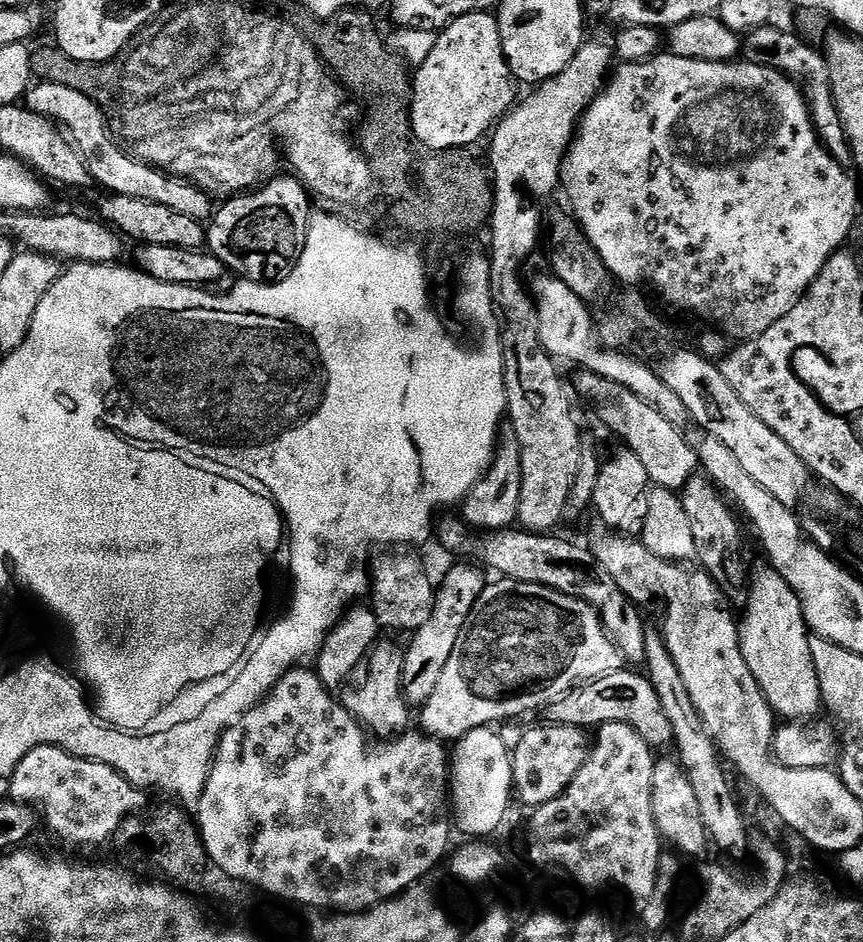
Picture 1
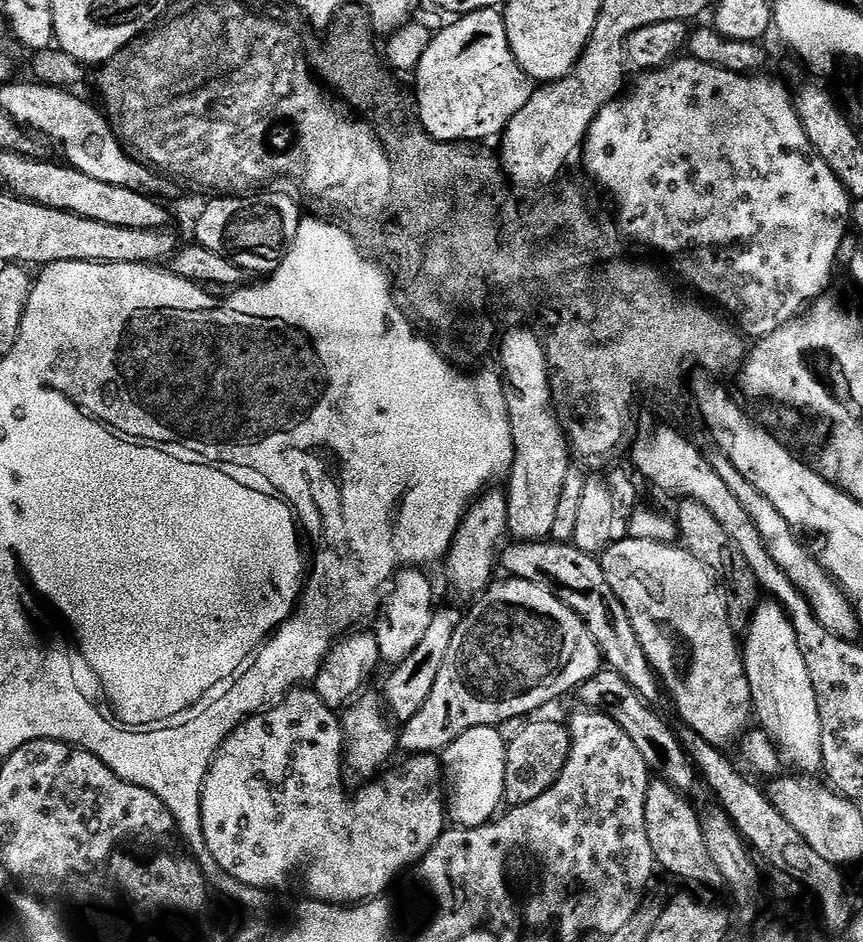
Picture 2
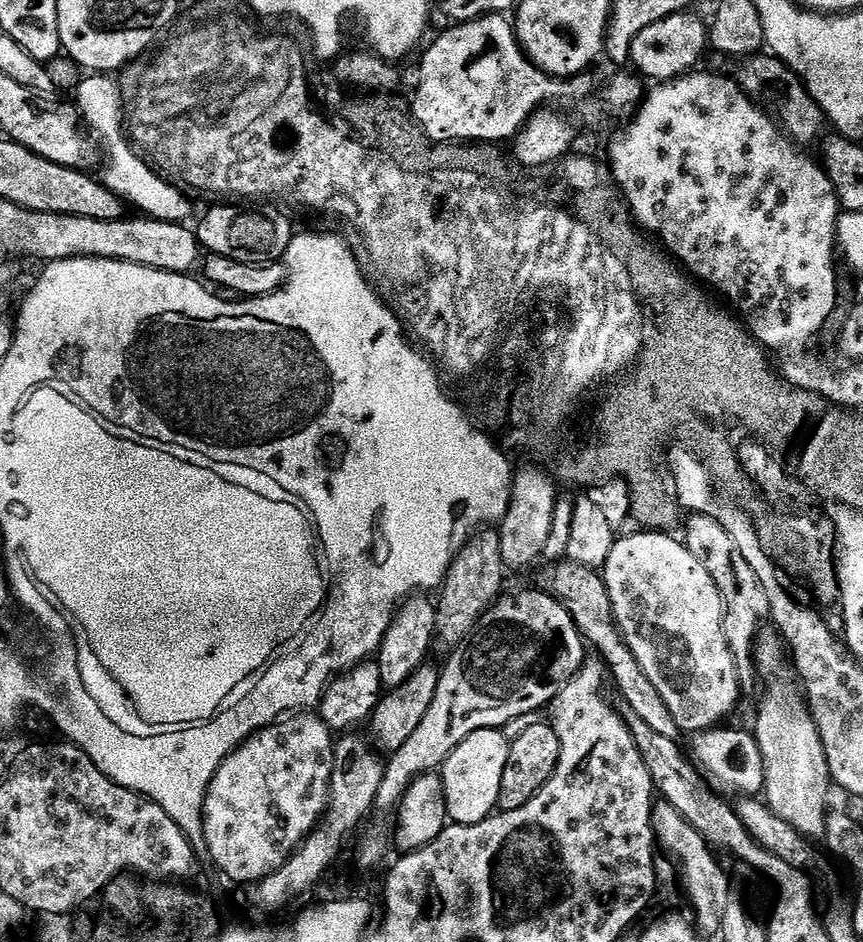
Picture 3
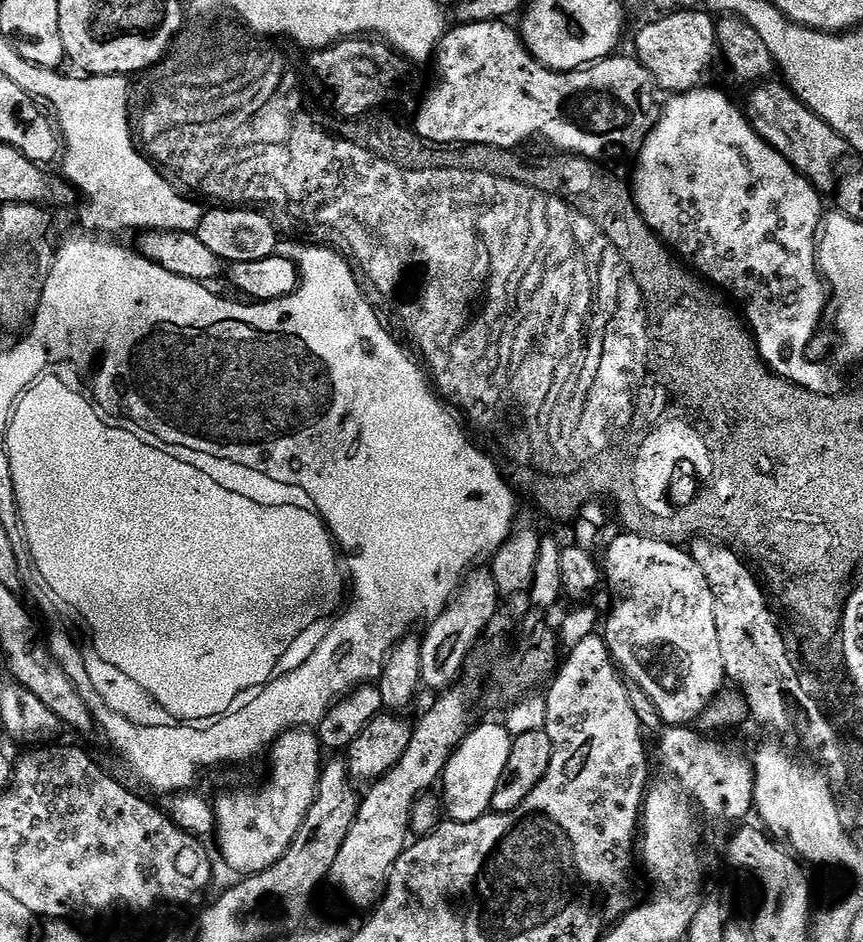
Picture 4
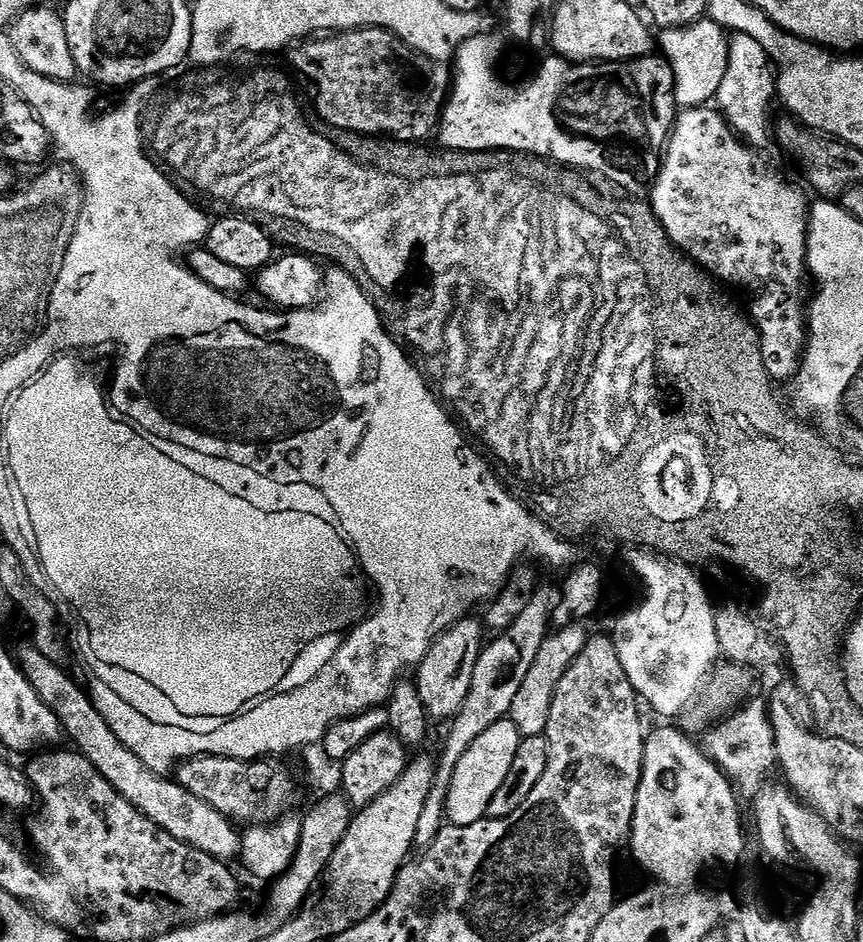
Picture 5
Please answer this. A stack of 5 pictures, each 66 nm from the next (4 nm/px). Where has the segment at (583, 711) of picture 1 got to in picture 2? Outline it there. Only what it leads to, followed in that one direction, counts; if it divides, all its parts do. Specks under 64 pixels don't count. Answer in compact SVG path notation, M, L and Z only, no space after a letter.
M601 670L580 685L578 695L585 709L606 714L614 722L618 722L622 730L626 730L634 746L638 746L638 754L642 754L649 773L665 780L680 793L691 794L695 790L698 774L684 751L684 746L680 744L677 733L668 729L667 724L656 713L657 709L645 704L644 699L632 689L630 682L626 682L614 671Z

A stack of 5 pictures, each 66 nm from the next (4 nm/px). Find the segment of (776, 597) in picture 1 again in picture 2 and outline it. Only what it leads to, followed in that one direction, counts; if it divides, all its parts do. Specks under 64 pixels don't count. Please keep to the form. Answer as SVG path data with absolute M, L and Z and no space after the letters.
M775 602L757 603L756 611L748 622L746 635L742 640L742 655L746 678L750 682L752 707L759 727L767 734L779 755L797 768L800 774L819 773L823 769L822 762L822 722L818 718L818 700L814 694L814 684L810 682L810 672L806 670L806 662L798 650L794 628L783 608Z

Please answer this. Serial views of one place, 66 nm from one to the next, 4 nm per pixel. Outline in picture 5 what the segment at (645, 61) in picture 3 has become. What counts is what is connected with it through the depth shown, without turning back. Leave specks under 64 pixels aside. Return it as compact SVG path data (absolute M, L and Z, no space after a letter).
M702 18L685 28L666 28L659 33L658 52L674 74L676 103L681 109L708 106L715 101L718 86L728 69L729 33L714 21Z

